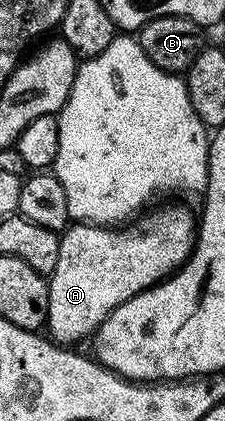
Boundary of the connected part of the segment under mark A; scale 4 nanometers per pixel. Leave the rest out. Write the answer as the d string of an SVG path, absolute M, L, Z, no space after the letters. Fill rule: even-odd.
M162 205L153 209L121 227L74 223L61 234L60 260L56 263L56 271L48 274L50 294L45 328L51 341L63 347L77 346L77 341L84 340L86 336L87 340L97 333L104 319L108 319L116 307L145 289L153 289L159 281L167 280L190 260L196 240L195 210L193 213L186 205Z

